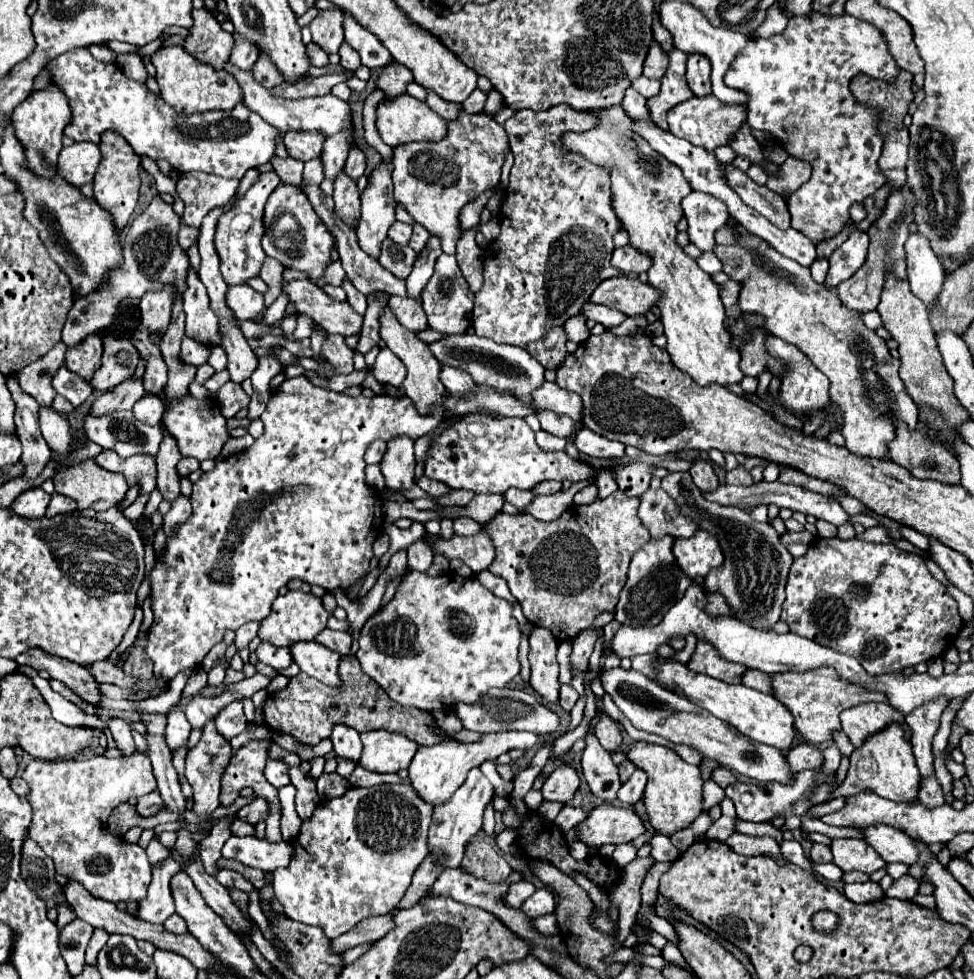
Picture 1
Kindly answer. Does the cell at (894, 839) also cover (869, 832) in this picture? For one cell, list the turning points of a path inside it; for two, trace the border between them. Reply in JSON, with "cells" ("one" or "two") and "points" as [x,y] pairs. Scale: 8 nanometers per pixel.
{"cells":"one","points":[[883,838]]}

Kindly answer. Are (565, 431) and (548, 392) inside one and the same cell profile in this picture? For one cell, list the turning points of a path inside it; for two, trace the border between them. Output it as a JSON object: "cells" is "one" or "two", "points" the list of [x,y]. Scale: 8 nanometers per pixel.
{"cells":"two","points":[[537,410],[540,411],[541,409],[548,409],[554,411],[555,413],[561,414],[562,416],[573,418],[573,421],[576,421],[579,425]]}

